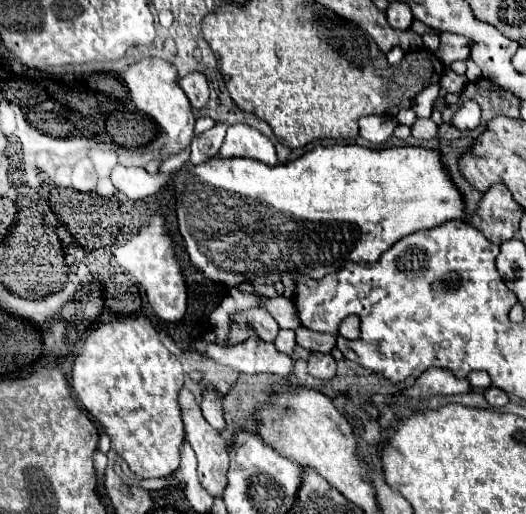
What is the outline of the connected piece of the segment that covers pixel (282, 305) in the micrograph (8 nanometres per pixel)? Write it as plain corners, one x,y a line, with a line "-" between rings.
284,296
260,298
260,306
275,318
282,329
295,331
302,325
293,301

